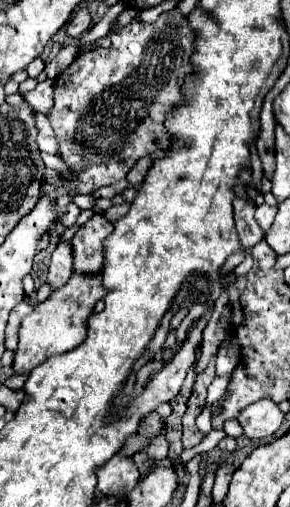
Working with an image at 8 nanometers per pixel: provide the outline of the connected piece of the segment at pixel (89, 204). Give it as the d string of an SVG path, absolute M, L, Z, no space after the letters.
M72 194L72 202L82 208L82 210L92 210L94 214L104 214L102 208L96 206L95 198L92 196L80 196L80 194Z

